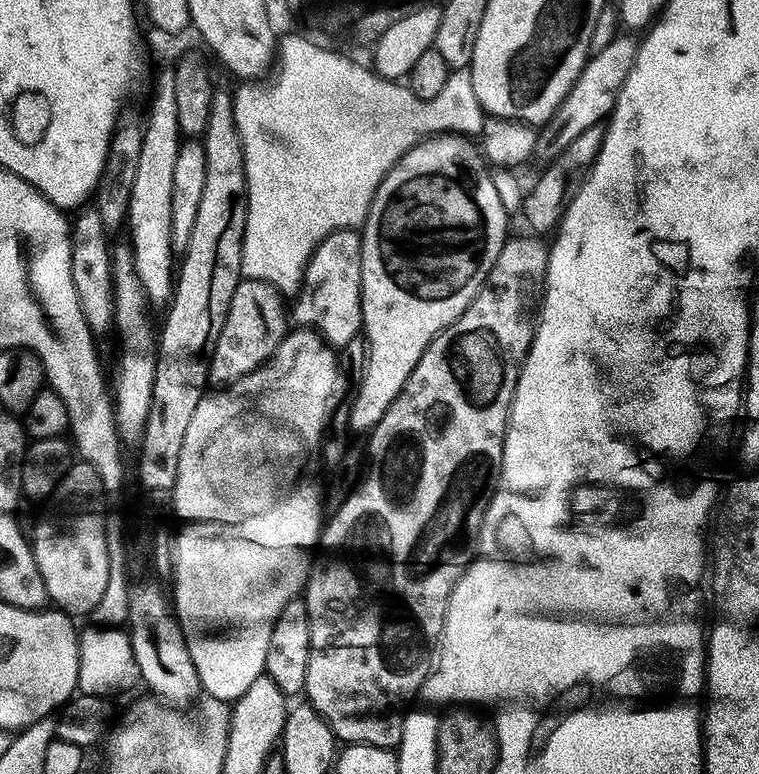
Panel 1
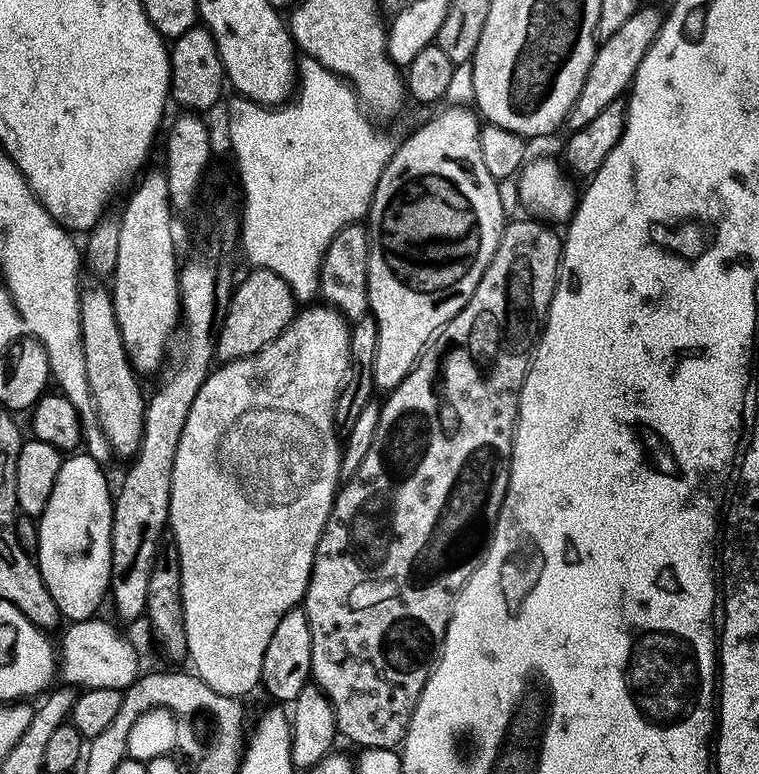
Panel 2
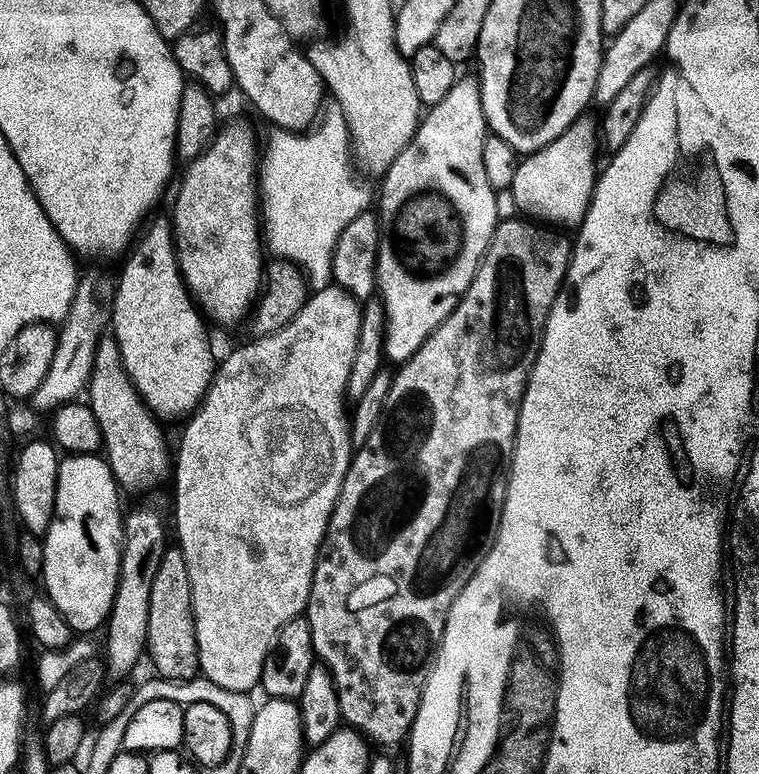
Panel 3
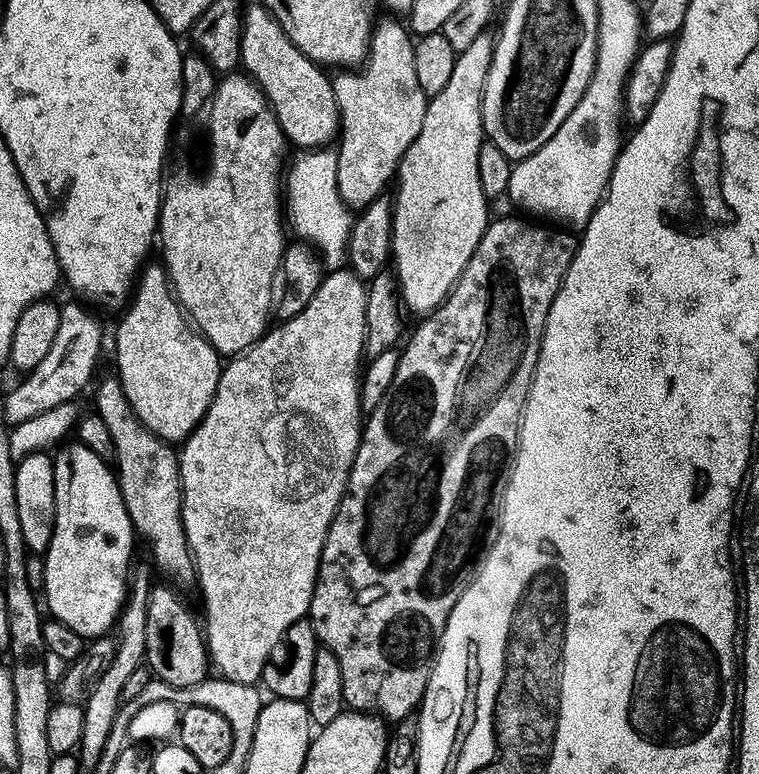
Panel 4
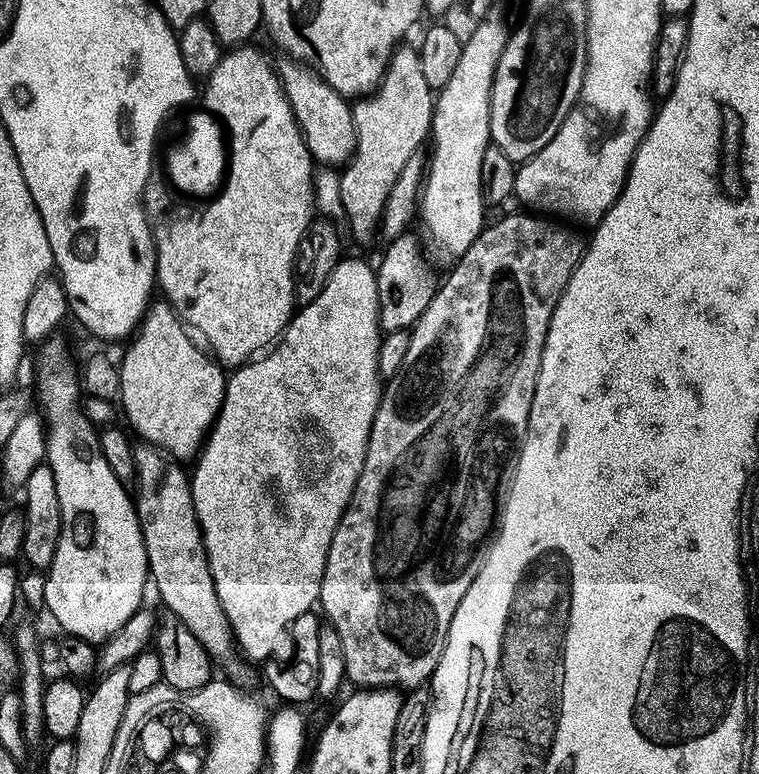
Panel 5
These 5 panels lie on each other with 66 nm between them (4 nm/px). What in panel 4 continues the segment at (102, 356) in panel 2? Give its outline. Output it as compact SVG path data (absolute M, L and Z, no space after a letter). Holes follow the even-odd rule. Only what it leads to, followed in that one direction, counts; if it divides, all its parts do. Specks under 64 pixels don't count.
M110 376L99 384L94 410L106 424L114 442L114 466L133 531L148 542L157 568L169 575L177 587L193 585L196 571L181 520L180 463L175 449L138 419L117 377Z

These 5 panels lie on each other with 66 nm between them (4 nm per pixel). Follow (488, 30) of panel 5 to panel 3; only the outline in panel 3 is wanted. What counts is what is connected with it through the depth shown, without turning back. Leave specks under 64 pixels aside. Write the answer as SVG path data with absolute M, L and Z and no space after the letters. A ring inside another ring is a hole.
M461 75L450 90L450 94L446 94L446 98L442 98L442 102L431 105L427 109L426 115L416 127L416 133L412 135L411 142L404 147L402 154L398 154L398 158L394 158L390 170L385 172L379 181L379 184L381 183L380 192L378 188L380 241L378 242L378 258L376 259L376 286L378 298L384 304L384 354L389 361L403 362L411 358L418 350L418 346L422 346L424 339L456 309L458 302L466 294L466 290L478 270L484 251L488 248L488 243L492 240L492 235L498 223L495 214L495 198L498 192L497 189L490 186L490 182L486 182L486 170L482 166L482 142L485 135L486 125L482 102L480 101L479 79L475 75Z

